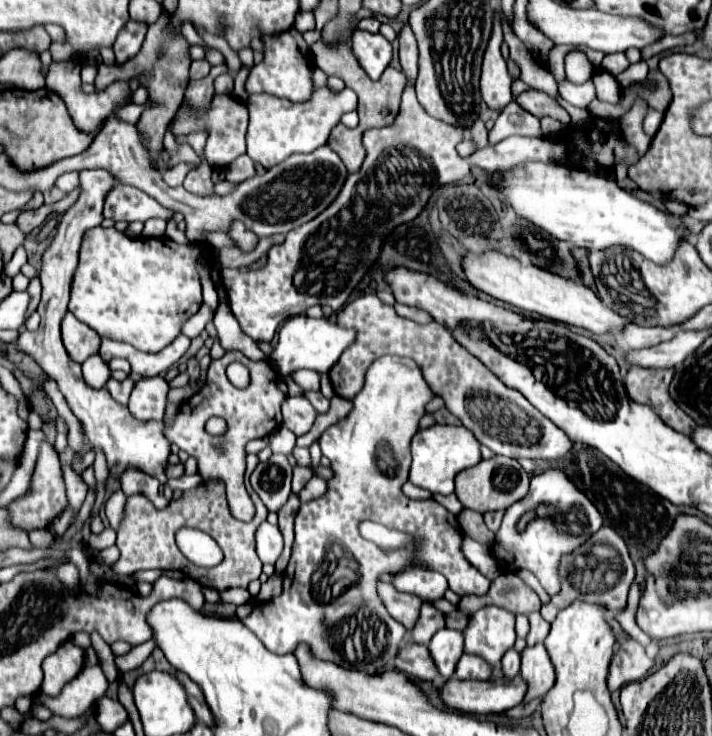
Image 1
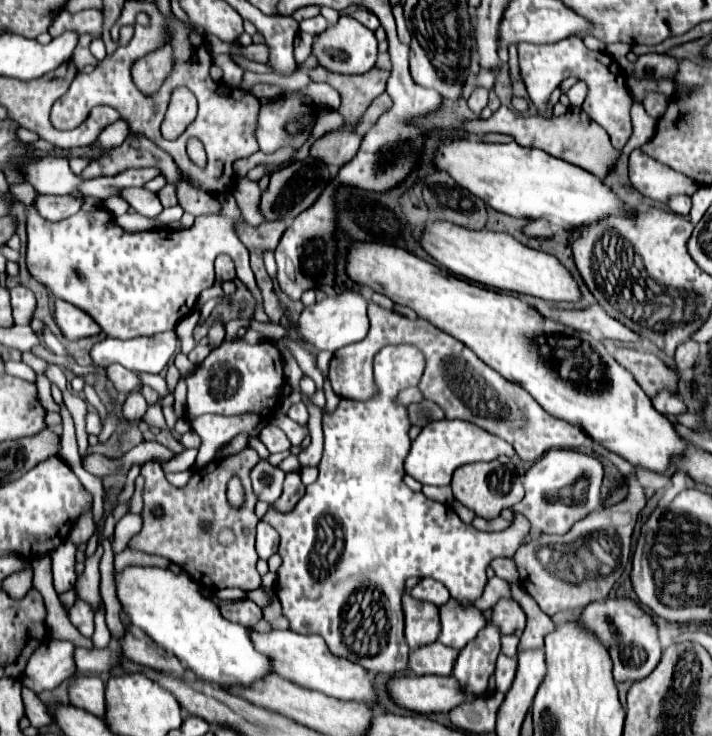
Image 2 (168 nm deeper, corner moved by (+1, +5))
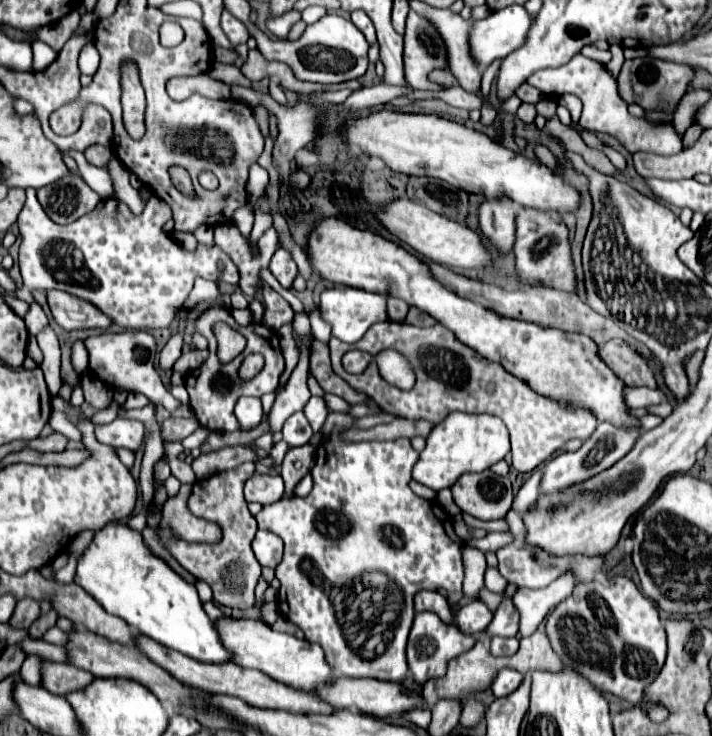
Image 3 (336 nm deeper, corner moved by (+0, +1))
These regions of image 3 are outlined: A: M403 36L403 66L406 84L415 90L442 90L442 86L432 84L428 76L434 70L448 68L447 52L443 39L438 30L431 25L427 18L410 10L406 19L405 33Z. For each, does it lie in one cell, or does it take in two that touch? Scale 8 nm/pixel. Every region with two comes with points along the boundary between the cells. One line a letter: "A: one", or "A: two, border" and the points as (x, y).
A: one

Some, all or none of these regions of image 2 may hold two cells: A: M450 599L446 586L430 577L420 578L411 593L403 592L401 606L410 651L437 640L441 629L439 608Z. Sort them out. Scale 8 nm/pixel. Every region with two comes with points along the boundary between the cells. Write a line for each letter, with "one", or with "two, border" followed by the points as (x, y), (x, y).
A: two, border (410, 593), (416, 599), (433, 602), (439, 607)

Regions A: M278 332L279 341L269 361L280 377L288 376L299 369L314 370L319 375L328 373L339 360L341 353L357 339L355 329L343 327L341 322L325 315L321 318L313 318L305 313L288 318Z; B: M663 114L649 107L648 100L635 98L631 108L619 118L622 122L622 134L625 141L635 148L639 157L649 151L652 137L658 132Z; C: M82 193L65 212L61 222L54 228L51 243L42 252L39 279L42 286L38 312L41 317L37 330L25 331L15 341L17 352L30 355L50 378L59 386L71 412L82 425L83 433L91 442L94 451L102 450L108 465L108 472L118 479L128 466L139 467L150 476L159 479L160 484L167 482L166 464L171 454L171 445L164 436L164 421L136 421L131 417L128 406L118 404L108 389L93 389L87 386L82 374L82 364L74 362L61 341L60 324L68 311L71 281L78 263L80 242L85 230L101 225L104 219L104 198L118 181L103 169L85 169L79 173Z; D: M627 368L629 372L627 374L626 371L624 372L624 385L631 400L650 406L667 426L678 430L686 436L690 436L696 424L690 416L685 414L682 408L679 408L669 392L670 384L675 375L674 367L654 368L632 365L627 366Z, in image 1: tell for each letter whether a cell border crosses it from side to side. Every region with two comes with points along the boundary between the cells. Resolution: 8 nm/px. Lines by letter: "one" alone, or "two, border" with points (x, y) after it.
A: one
B: two, border (650, 107), (643, 116), (642, 129), (651, 137)
C: one
D: one

